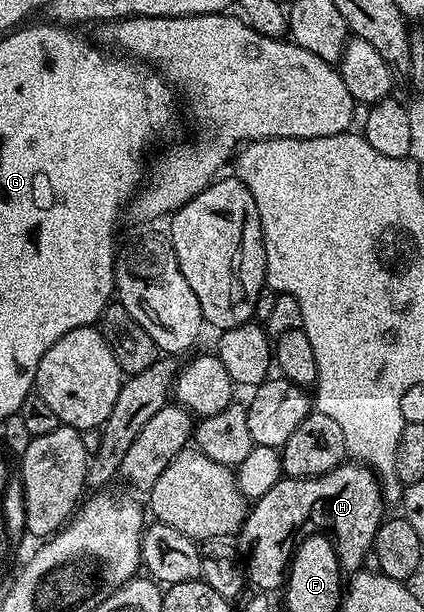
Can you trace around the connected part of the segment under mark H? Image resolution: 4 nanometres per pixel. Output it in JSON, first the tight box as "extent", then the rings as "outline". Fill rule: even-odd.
{"extent":[239,460,383,592],"outline":[[[349,460],[318,478],[286,478],[252,503],[239,531],[239,550],[250,587],[277,592],[284,587],[293,553],[305,538],[322,533],[333,539],[341,569],[362,569],[363,558],[373,548],[377,529],[383,521],[383,495],[376,474]],[[277,590],[277,591],[273,591]]]}

